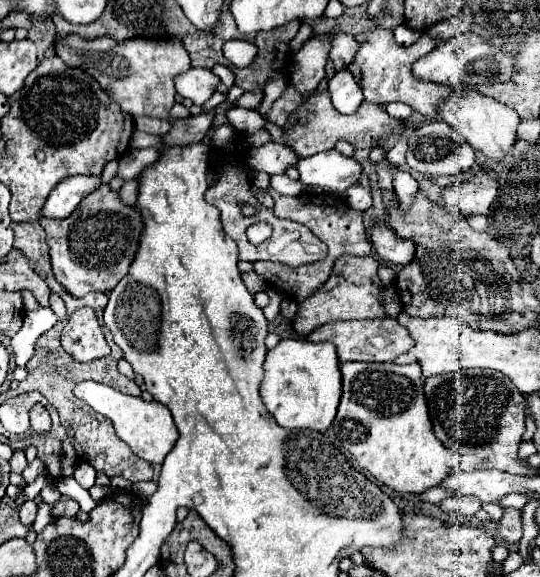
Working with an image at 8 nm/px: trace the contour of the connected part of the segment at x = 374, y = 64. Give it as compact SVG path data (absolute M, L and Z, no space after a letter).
M374 27L370 31L358 33L356 41L358 41L360 49L356 53L356 61L352 61L352 65L350 65L350 71L356 73L354 79L360 83L366 101L378 103L378 105L388 105L392 101L400 101L400 103L410 105L416 113L422 113L424 117L434 117L438 101L452 93L452 89L430 83L430 81L422 81L422 79L414 77L414 73L412 73L412 63L416 59L420 59L422 55L426 55L428 51L432 51L434 47L438 47L440 41L436 37L422 33L420 39L416 43L412 43L410 47L400 47L394 43L392 31Z

